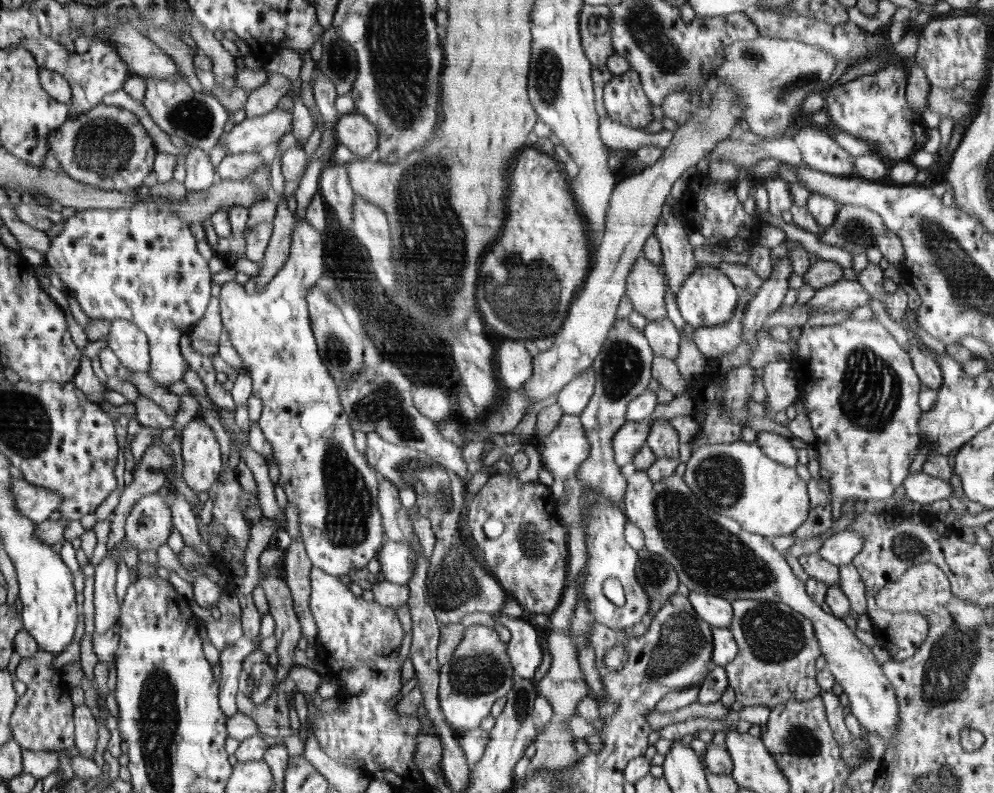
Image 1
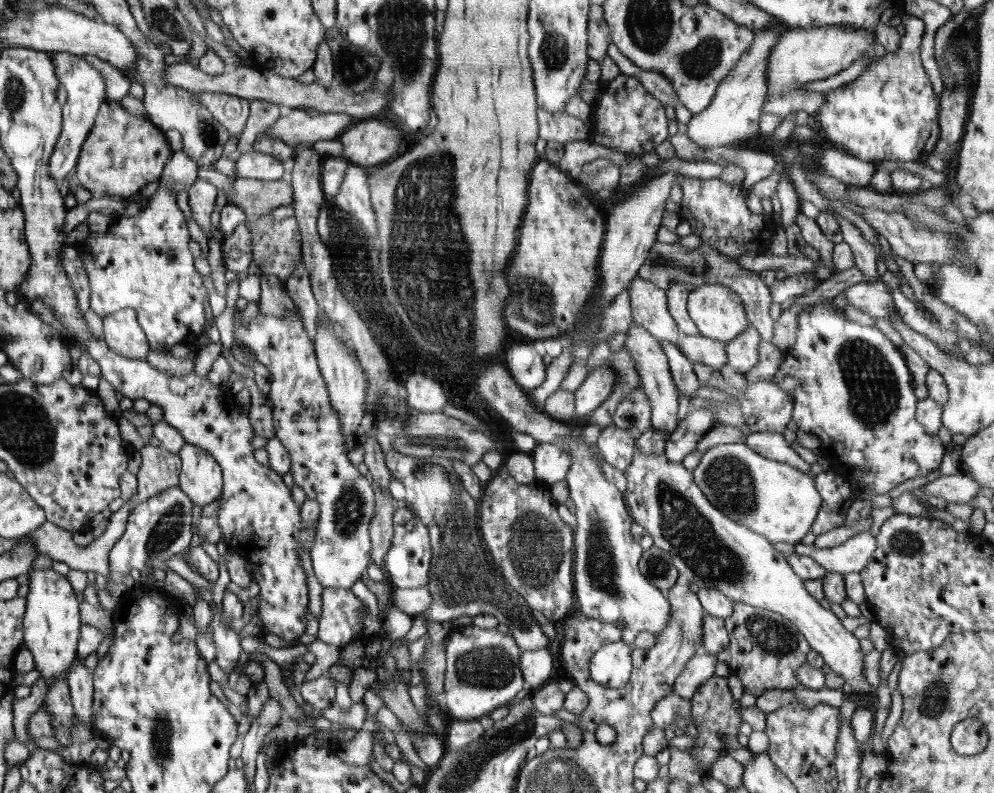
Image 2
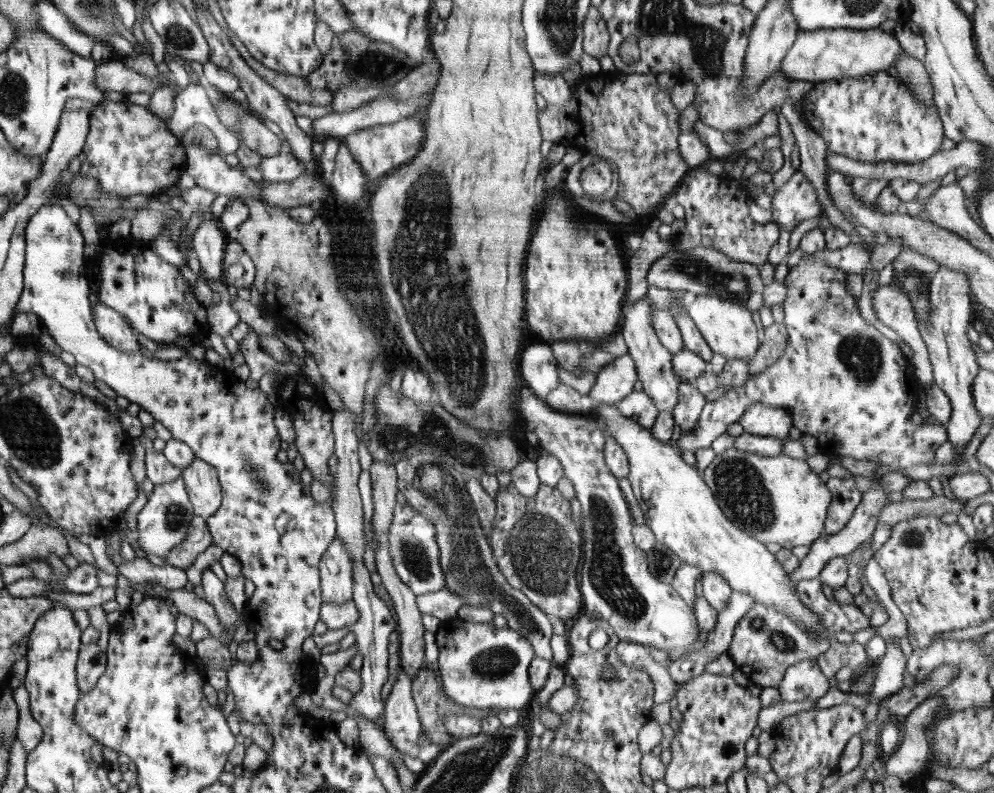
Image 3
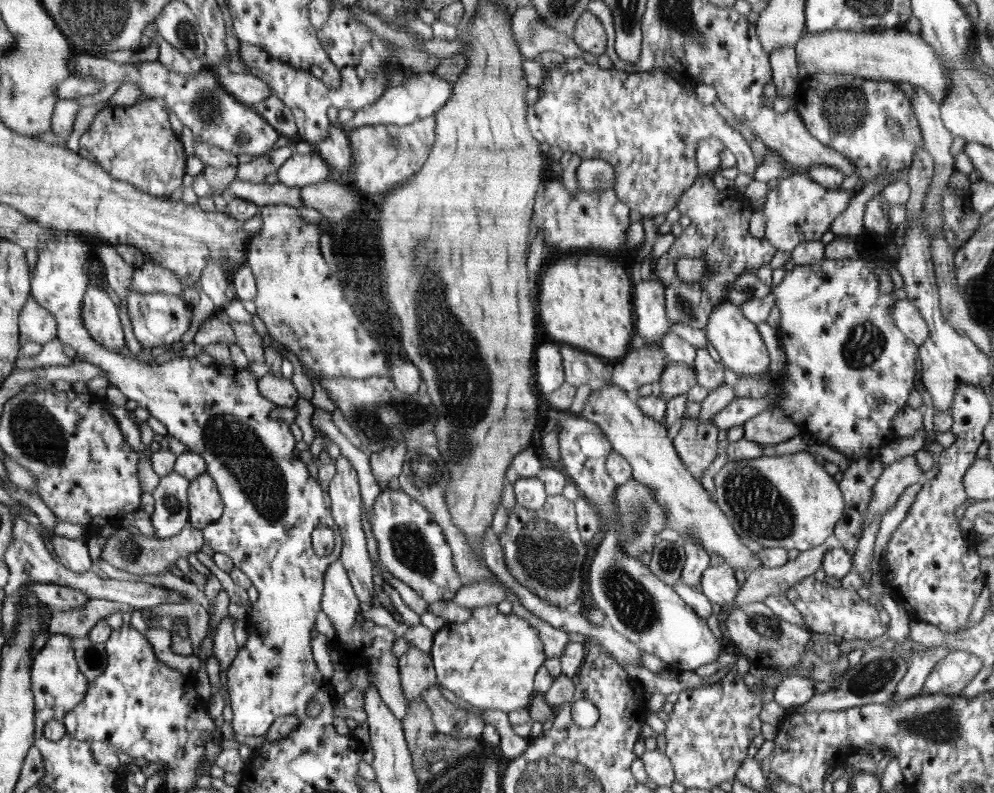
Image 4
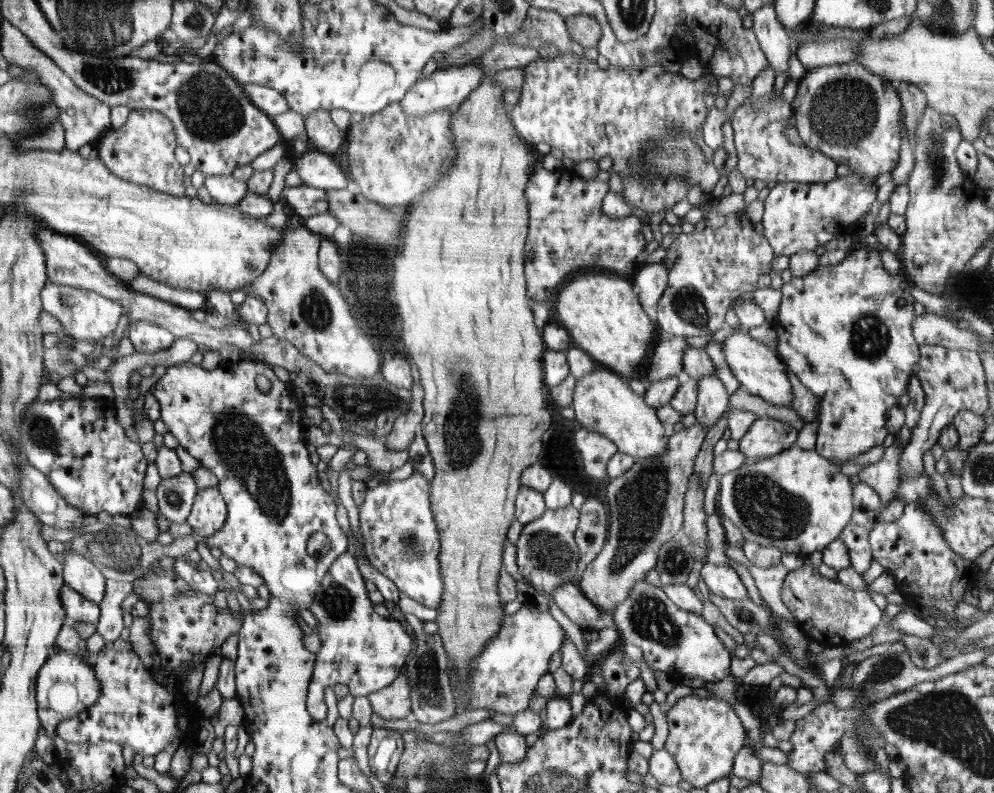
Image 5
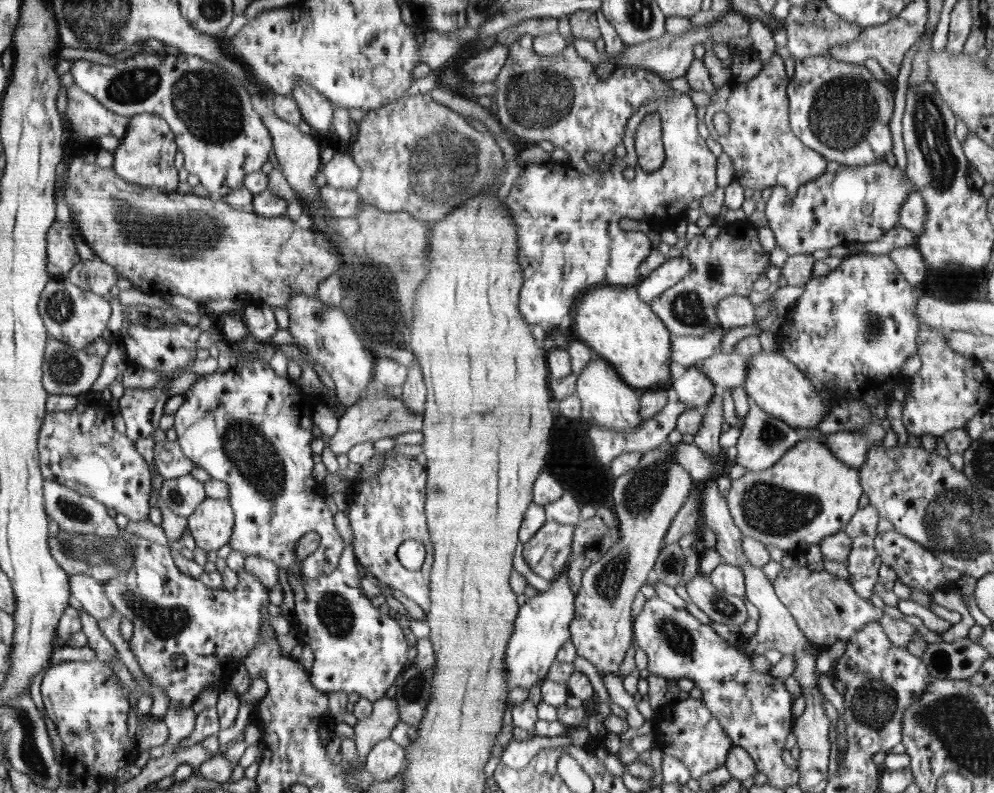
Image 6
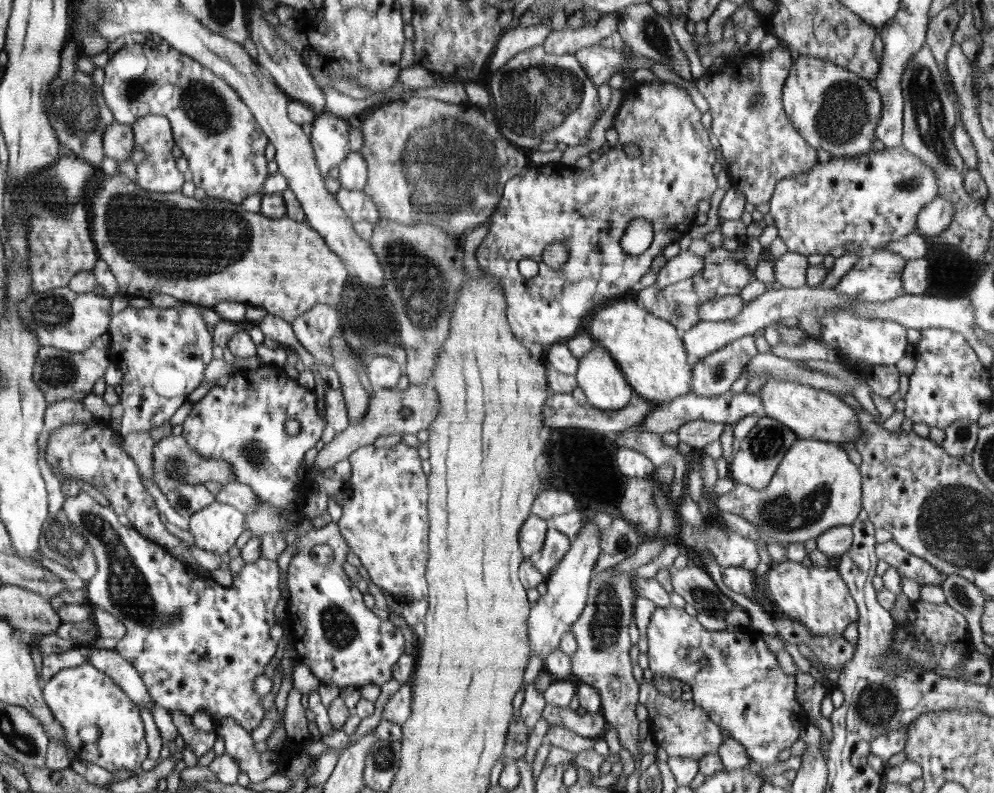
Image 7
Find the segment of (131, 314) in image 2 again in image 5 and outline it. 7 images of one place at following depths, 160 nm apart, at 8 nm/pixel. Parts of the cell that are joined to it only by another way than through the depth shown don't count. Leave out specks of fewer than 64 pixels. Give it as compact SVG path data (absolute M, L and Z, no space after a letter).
M47 284L42 290L43 309L52 313L74 338L90 342L102 342L102 338L114 334L122 307L118 301L110 300L100 293L62 284Z

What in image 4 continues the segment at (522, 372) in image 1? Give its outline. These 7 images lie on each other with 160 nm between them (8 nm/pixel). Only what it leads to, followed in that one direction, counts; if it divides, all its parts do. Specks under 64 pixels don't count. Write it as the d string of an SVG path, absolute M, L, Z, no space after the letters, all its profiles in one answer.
M541 340L535 350L533 356L535 366L534 381L536 382L536 386L539 387L540 392L546 396L548 393L554 392L557 388L560 388L560 385L565 382L565 374L558 343L542 344L542 342L548 342L548 340Z

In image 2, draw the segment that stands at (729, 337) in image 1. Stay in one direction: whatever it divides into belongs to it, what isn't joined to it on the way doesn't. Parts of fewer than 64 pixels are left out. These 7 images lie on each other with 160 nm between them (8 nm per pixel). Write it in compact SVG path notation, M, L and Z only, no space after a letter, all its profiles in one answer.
M681 335L678 346L692 362L701 362L708 367L721 369L727 364L726 344L722 341L697 335Z

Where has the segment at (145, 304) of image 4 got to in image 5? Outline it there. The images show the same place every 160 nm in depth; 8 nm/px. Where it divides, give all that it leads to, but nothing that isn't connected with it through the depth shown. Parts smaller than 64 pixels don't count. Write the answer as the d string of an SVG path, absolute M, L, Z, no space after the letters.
M148 321L130 322L128 338L134 345L135 352L145 355L170 348L176 339L168 329Z

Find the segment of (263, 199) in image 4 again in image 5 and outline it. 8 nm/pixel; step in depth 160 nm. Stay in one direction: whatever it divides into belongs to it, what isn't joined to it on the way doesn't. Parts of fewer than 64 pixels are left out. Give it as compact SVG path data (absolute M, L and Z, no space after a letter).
M306 186L283 187L281 198L290 205L290 210L295 213L295 220L299 222L299 216L314 216L328 212L328 201L326 200L326 191Z

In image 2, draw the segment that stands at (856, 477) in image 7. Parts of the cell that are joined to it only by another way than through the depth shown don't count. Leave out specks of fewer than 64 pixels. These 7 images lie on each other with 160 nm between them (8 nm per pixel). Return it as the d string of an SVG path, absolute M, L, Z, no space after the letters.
M745 443L722 444L706 450L693 471L693 478L718 511L764 536L772 544L786 542L794 546L800 543L811 532L822 504L813 475L803 474L787 463L762 457Z

